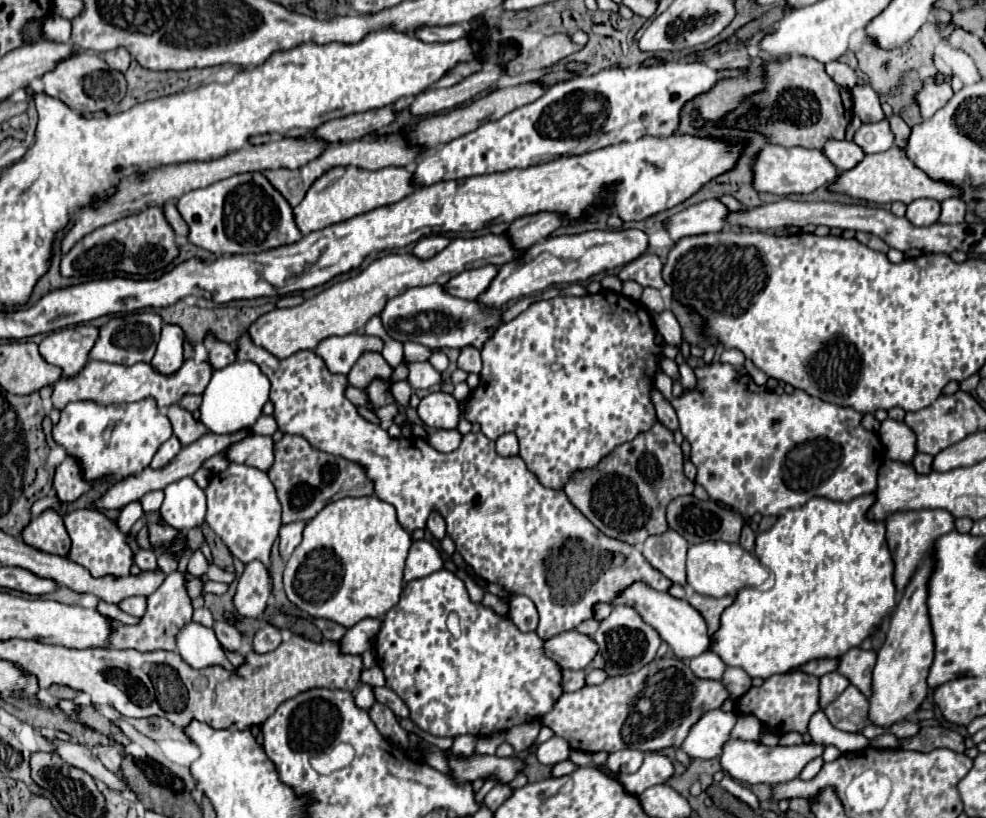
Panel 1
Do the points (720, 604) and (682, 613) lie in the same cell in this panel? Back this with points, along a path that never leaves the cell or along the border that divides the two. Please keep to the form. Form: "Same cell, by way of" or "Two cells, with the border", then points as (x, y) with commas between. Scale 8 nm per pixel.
Two cells, with the border (686, 599), (706, 620), (708, 631), (712, 634)

